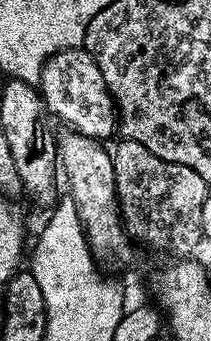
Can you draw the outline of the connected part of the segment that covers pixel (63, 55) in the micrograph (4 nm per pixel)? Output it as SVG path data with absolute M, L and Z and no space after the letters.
M83 48L63 50L46 60L38 83L40 94L49 112L68 125L69 131L82 134L87 138L105 140L118 130L118 111L116 101L98 72L98 64Z

